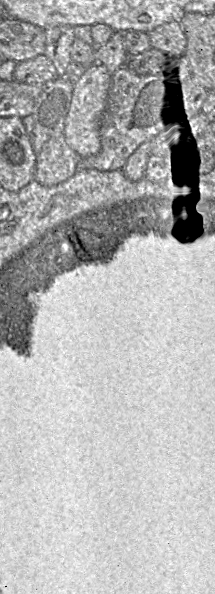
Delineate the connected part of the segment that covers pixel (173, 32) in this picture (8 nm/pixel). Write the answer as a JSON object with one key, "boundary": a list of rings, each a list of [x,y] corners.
{"boundary":[[[178,20],[164,23],[148,33],[150,47],[165,53],[169,58],[182,57],[186,37]]]}

